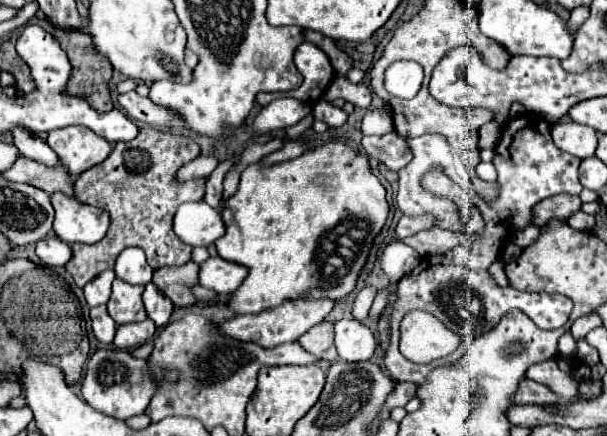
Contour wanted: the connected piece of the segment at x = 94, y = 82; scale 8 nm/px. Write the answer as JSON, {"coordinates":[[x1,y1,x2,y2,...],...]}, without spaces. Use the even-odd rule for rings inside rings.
{"coordinates":[[36,16,32,18,33,24,43,24,45,30,49,34,53,34,61,48,67,52,69,56,69,62,73,66,71,70,71,76,69,76,69,82,67,82,67,88,65,88,65,96,77,96,77,94,83,94,87,90,89,94,89,104,99,110,99,112,109,112,113,108,113,102,111,102,111,94,109,94,109,80,111,80,111,72,113,72,113,66,111,62,107,62,105,56,101,56,95,48,93,48,93,42,91,42,91,36,87,32,65,32,65,30,59,30,55,28,53,24,49,24,47,20,39,20],[103,86,103,88,101,88]]}

